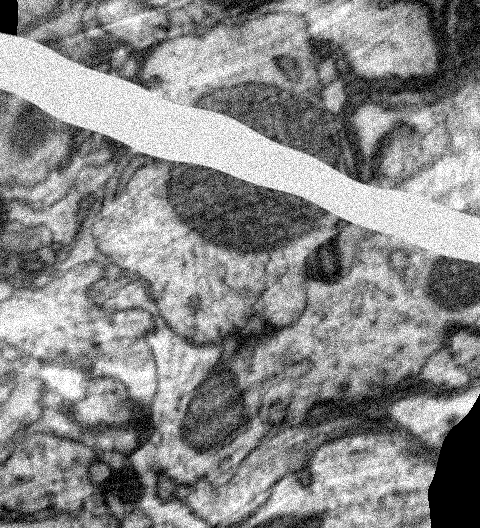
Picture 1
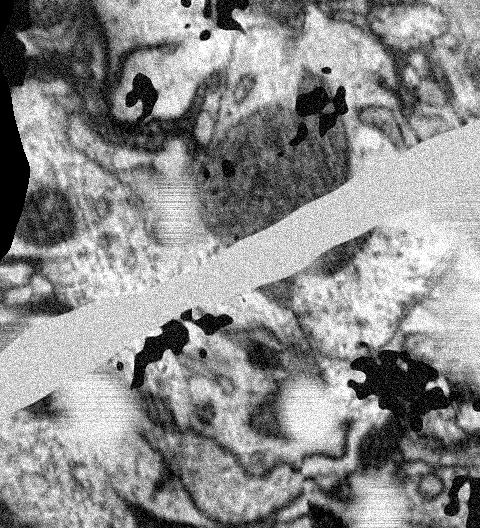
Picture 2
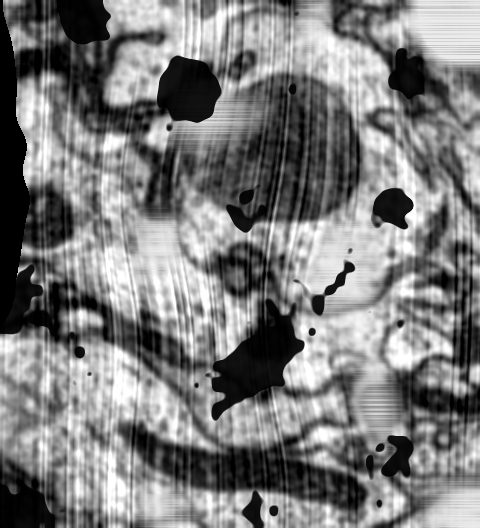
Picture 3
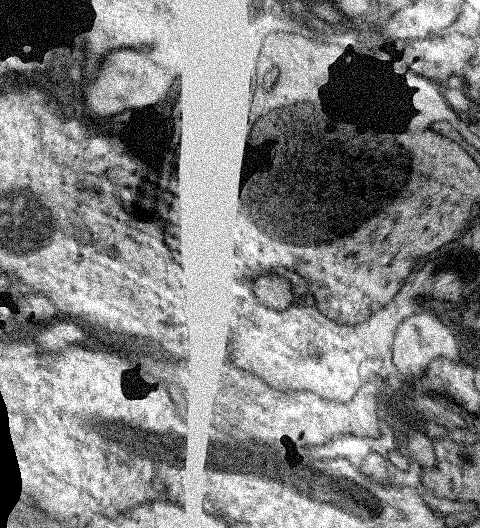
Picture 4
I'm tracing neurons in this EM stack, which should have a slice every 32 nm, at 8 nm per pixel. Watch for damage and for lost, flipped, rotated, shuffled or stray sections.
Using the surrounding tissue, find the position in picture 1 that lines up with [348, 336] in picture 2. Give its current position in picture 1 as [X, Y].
[207, 318]

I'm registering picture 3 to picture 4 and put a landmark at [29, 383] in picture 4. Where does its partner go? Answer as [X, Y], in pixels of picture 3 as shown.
[48, 360]

